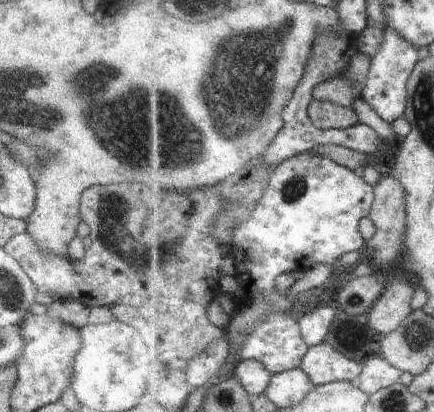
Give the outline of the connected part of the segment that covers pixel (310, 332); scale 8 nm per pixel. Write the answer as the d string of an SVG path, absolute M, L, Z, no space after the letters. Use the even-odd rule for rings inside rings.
M325 305L305 314L299 320L303 337L311 347L322 344L327 339L331 326L335 323L335 317L337 317L337 309Z

